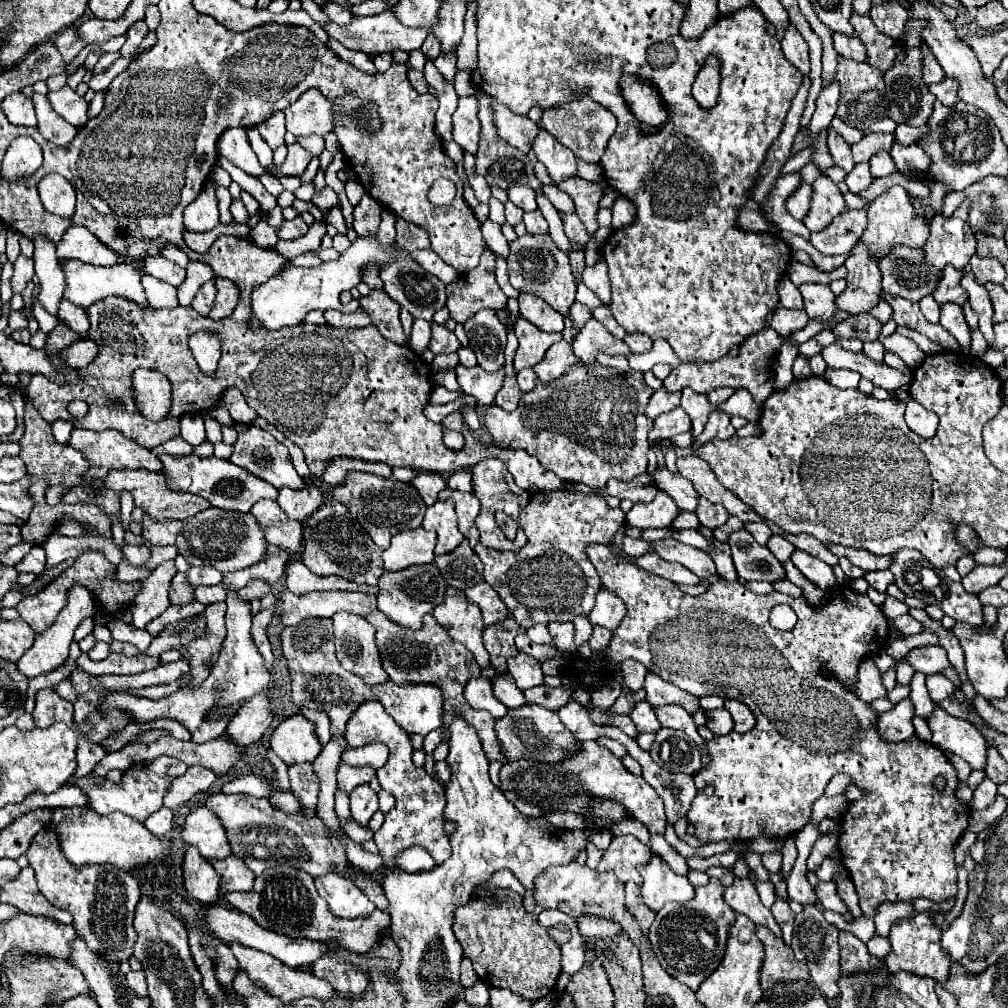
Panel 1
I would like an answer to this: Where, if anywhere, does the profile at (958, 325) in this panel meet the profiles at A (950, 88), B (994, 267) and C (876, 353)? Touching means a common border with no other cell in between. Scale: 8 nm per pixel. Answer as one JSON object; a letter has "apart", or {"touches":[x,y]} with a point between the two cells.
{"A":"apart","B":"apart","C":"apart"}

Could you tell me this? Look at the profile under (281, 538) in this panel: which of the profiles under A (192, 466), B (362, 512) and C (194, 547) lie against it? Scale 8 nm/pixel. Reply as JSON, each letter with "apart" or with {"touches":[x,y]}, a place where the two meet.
{"A":{"touches":[259,499]},"B":"apart","C":{"touches":[260,525]}}

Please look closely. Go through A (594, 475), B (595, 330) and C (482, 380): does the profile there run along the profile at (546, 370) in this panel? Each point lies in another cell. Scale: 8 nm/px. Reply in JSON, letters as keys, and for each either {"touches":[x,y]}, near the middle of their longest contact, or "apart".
{"A":{"touches":[558,376]},"B":{"touches":[574,354]},"C":"apart"}

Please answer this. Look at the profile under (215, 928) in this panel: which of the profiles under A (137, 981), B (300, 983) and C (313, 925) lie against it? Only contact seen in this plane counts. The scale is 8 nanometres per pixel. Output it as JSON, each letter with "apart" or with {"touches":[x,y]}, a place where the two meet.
{"A":"apart","B":{"touches":[264,952]},"C":{"touches":[274,930]}}

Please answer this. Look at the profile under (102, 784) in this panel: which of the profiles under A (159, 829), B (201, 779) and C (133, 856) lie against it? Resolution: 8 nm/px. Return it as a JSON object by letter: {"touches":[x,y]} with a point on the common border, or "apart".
{"A":{"touches":[153,813]},"B":{"touches":[170,784]},"C":{"touches":[114,812]}}

